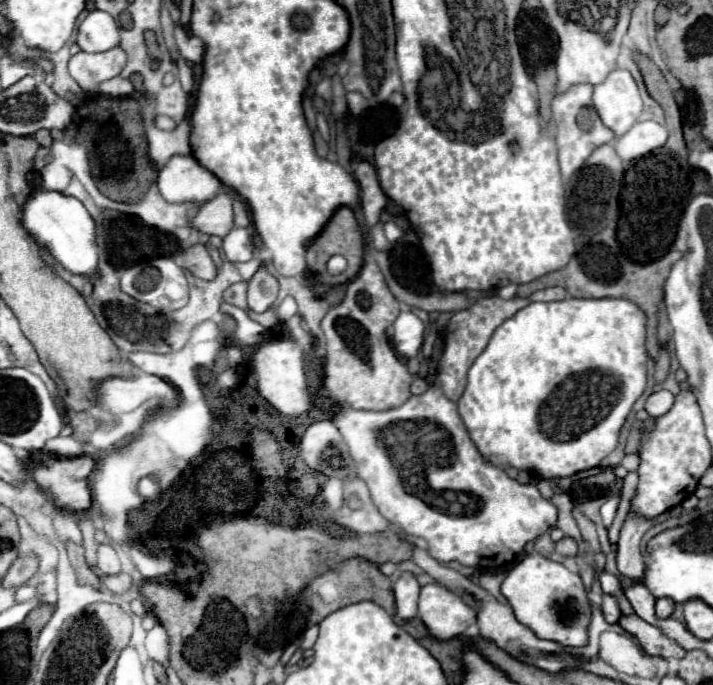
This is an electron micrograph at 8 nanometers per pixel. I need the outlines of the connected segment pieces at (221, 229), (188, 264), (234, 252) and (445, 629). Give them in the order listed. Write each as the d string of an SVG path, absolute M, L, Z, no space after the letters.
M226 193L216 195L212 201L204 203L198 215L192 219L192 225L206 235L224 237L234 225L234 211L232 211L232 197Z
M192 245L184 251L184 269L192 271L200 279L214 279L216 277L216 265L204 245Z
M232 229L226 237L224 237L224 255L228 261L232 263L242 263L242 261L250 261L254 255L254 245L252 245L252 237L250 237L250 229Z
M430 583L420 589L418 617L434 637L446 641L466 633L476 623L476 609L444 585Z

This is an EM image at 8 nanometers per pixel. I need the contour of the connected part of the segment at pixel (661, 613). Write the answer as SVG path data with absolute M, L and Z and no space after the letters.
M662 597L656 601L656 615L658 617L662 617L662 619L670 617L672 611L674 611L674 601L670 601L668 597Z

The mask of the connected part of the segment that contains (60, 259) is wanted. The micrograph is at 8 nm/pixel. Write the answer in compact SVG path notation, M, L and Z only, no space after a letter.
M34 189L22 205L20 221L26 233L30 233L30 237L40 247L44 247L54 257L54 261L60 263L66 271L74 275L100 277L96 221L90 217L86 207L76 197L48 189Z

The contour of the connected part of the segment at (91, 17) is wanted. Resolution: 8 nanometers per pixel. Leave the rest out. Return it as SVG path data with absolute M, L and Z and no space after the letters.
M90 11L78 27L76 43L86 53L108 51L120 43L118 25L106 11Z

